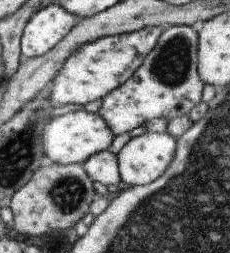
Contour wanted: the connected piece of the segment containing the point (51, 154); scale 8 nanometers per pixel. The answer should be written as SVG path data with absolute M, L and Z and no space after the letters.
M77 110L66 113L65 115L54 117L52 122L44 128L42 140L44 140L44 154L50 163L60 163L70 165L74 163L85 163L92 156L99 152L104 152L112 146L116 134L108 126L100 112L86 112L86 110Z

